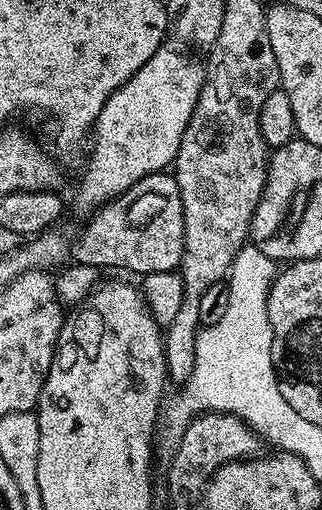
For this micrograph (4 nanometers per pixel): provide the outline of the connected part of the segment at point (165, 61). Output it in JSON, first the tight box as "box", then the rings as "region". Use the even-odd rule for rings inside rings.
{"box":[76,45,206,217],"region":[[[162,45],[126,81],[111,97],[102,105],[102,113],[98,113],[94,124],[94,138],[92,143],[92,156],[88,159],[88,168],[84,171],[84,176],[80,179],[80,192],[76,195],[76,211],[81,217],[93,215],[99,207],[109,203],[111,199],[116,199],[126,189],[130,189],[142,177],[154,175],[171,168],[176,162],[176,154],[182,145],[182,133],[186,133],[186,125],[198,105],[198,97],[202,93],[202,85],[206,78],[206,67],[192,55],[187,55],[184,51],[175,51],[169,45]]]}

